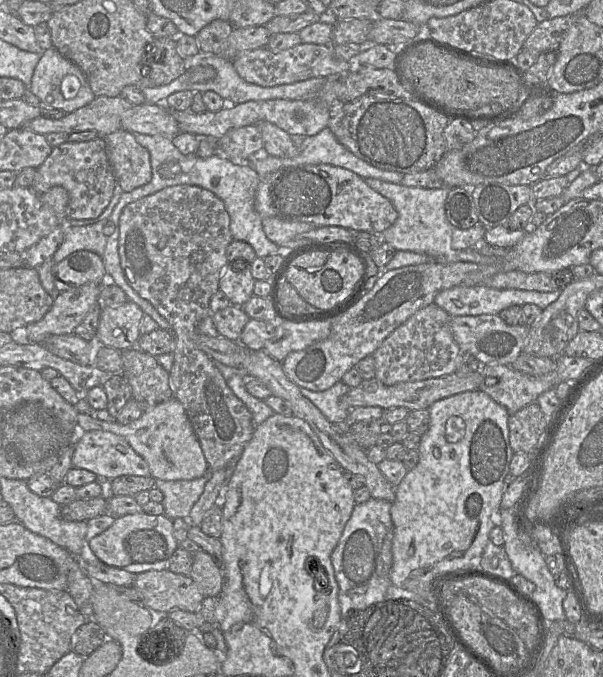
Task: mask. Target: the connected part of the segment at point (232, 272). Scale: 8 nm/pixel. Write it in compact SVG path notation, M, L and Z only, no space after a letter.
M237 259L228 263L224 269L219 280L219 290L227 295L232 304L242 306L254 295L255 281L251 265L246 260Z

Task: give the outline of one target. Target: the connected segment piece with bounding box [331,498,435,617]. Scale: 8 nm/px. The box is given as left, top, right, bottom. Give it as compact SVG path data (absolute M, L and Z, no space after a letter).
M374 498L362 504L356 504L331 554L331 562L339 587L338 600L342 617L346 616L350 610L365 609L384 600L409 600L435 612L434 601L391 584L394 536L394 525L390 514L391 505L388 501Z

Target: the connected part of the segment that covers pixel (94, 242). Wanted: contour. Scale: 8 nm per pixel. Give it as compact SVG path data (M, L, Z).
M103 220L86 226L66 225L64 240L52 256L54 263L56 264L71 253L81 250L91 251L102 257L108 238L103 233L104 226Z

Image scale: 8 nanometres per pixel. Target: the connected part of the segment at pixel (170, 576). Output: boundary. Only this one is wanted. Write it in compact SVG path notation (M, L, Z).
M149 570L135 575L133 585L143 595L143 605L155 614L173 610L195 613L205 596L190 576L170 570Z

